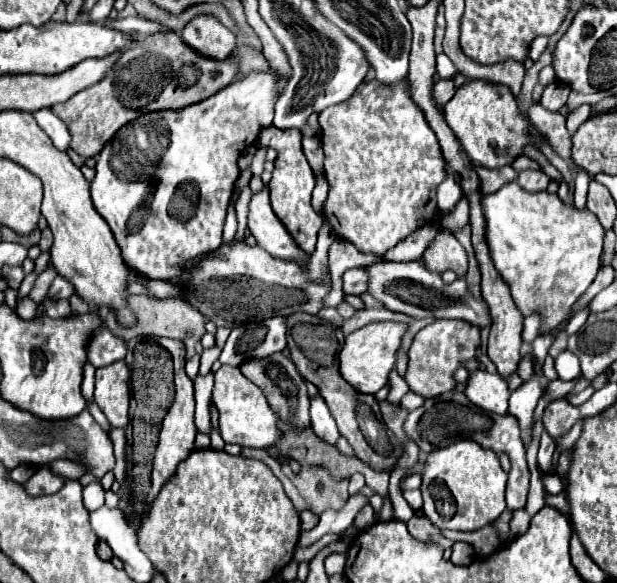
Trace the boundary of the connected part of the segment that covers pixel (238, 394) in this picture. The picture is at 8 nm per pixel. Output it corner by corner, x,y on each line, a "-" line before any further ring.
221,365
221,369
215,373
213,401
219,411
219,433
225,443
237,443
241,447
269,447
281,437
277,431
279,417
271,411
261,389
251,383
237,367

